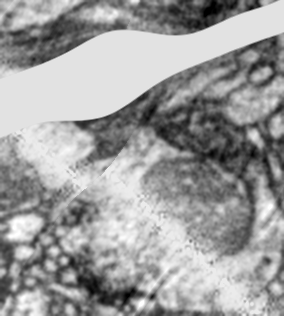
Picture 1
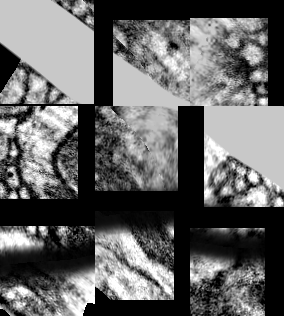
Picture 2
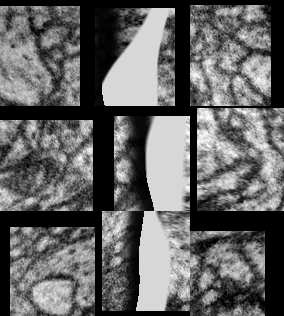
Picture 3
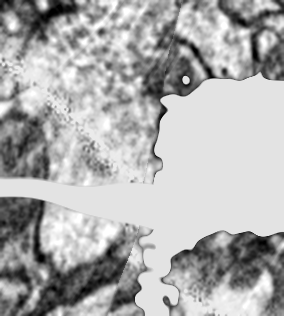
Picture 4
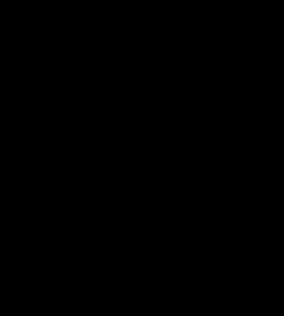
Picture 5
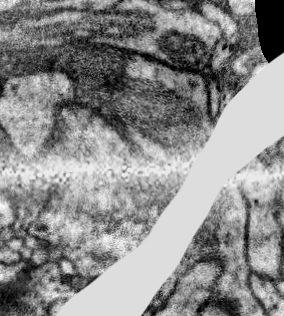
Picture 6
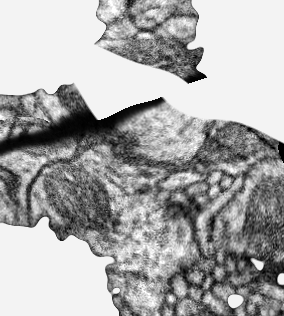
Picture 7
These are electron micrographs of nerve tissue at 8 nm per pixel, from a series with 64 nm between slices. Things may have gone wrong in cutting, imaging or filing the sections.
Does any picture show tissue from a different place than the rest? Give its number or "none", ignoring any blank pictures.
3

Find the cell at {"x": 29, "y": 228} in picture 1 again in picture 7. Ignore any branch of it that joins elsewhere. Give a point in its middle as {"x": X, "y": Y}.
{"x": 179, "y": 180}

